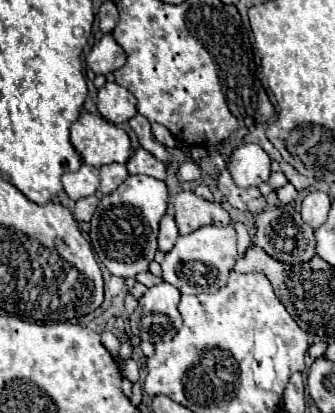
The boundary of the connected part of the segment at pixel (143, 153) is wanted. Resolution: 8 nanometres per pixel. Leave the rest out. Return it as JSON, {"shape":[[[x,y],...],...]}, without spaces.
{"shape":[[[136,148],[126,166],[128,166],[130,174],[146,174],[146,176],[152,176],[152,178],[158,178],[158,180],[166,178],[164,162],[160,162],[156,156],[152,156],[144,148]]]}

